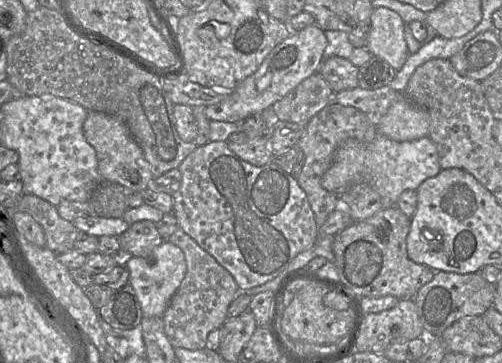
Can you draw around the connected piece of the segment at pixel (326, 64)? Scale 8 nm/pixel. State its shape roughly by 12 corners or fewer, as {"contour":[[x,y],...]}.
{"contour":[[332,56],[317,73],[337,93],[358,87],[359,67]]}

